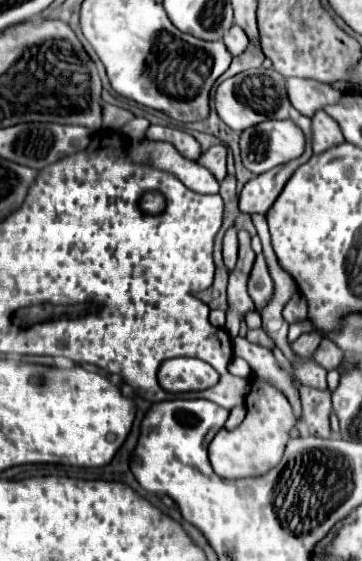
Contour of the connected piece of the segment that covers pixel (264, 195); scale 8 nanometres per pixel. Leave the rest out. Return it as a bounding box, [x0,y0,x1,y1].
[239,115,311,213]

